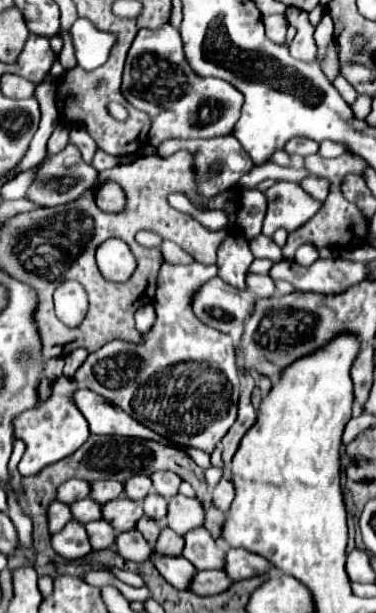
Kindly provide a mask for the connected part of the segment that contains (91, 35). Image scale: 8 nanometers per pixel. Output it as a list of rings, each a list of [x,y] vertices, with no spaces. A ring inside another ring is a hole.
[[[77,19],[73,25],[73,43],[77,63],[85,71],[93,71],[111,55],[111,47],[115,47],[115,35],[99,31],[89,19]]]

